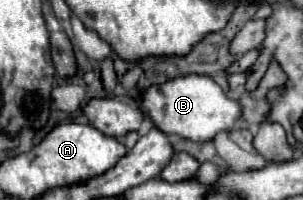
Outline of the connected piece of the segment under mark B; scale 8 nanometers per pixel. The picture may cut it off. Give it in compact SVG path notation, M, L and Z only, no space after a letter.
M187 75L167 81L157 87L149 87L141 95L141 107L161 131L191 139L195 143L211 141L217 133L233 129L243 115L243 107L237 99L229 97L211 77Z

